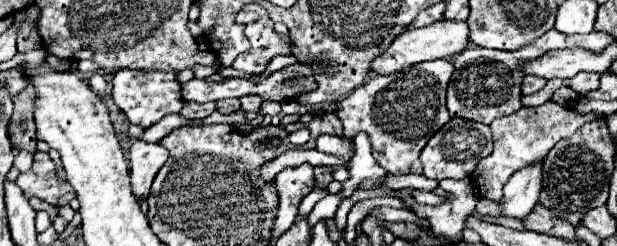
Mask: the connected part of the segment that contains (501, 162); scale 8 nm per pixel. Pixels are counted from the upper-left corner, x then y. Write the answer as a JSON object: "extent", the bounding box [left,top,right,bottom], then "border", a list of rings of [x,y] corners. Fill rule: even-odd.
{"extent":[470,100,598,200],"border":[[[548,100],[546,104],[538,108],[528,108],[522,106],[520,112],[514,112],[504,118],[496,118],[490,128],[492,128],[492,138],[494,138],[494,150],[490,156],[482,158],[472,172],[470,180],[478,188],[478,194],[490,200],[500,200],[502,198],[502,186],[510,180],[510,176],[526,166],[532,166],[536,162],[542,162],[544,156],[550,152],[550,148],[562,140],[572,136],[582,124],[598,120],[594,112],[580,114],[572,106],[564,106],[558,102]]]}

